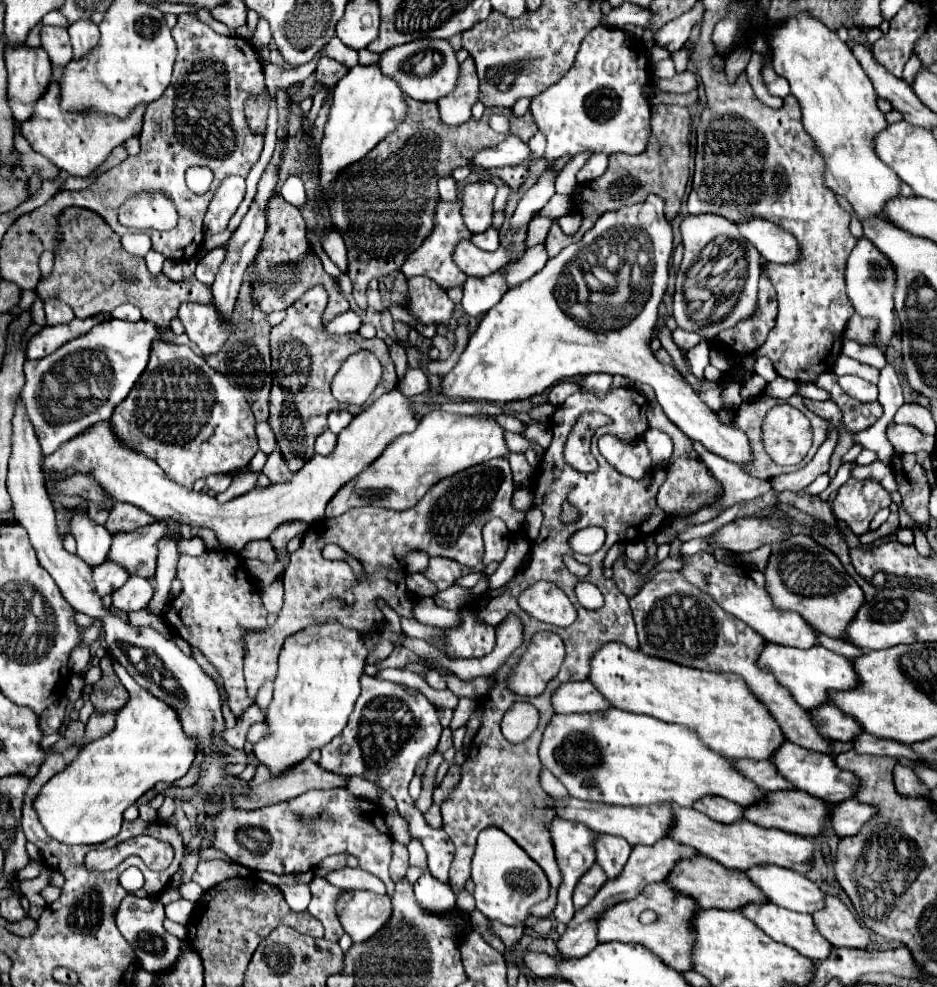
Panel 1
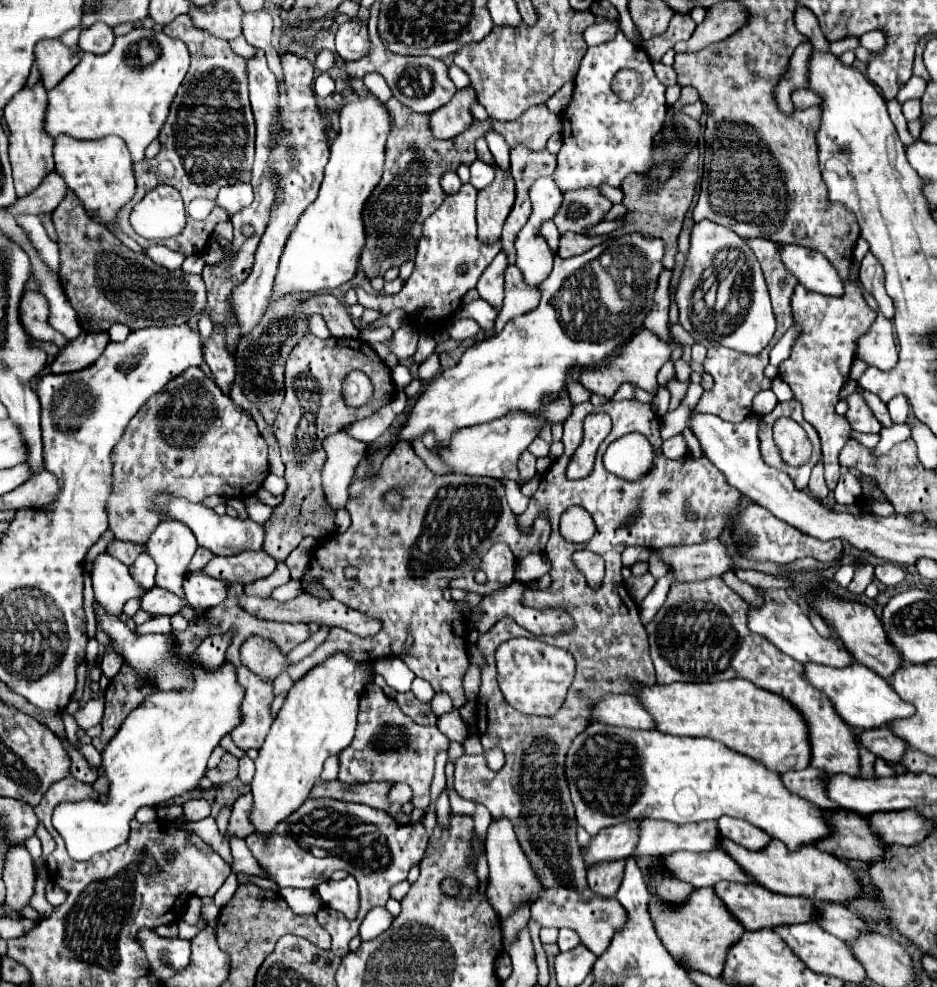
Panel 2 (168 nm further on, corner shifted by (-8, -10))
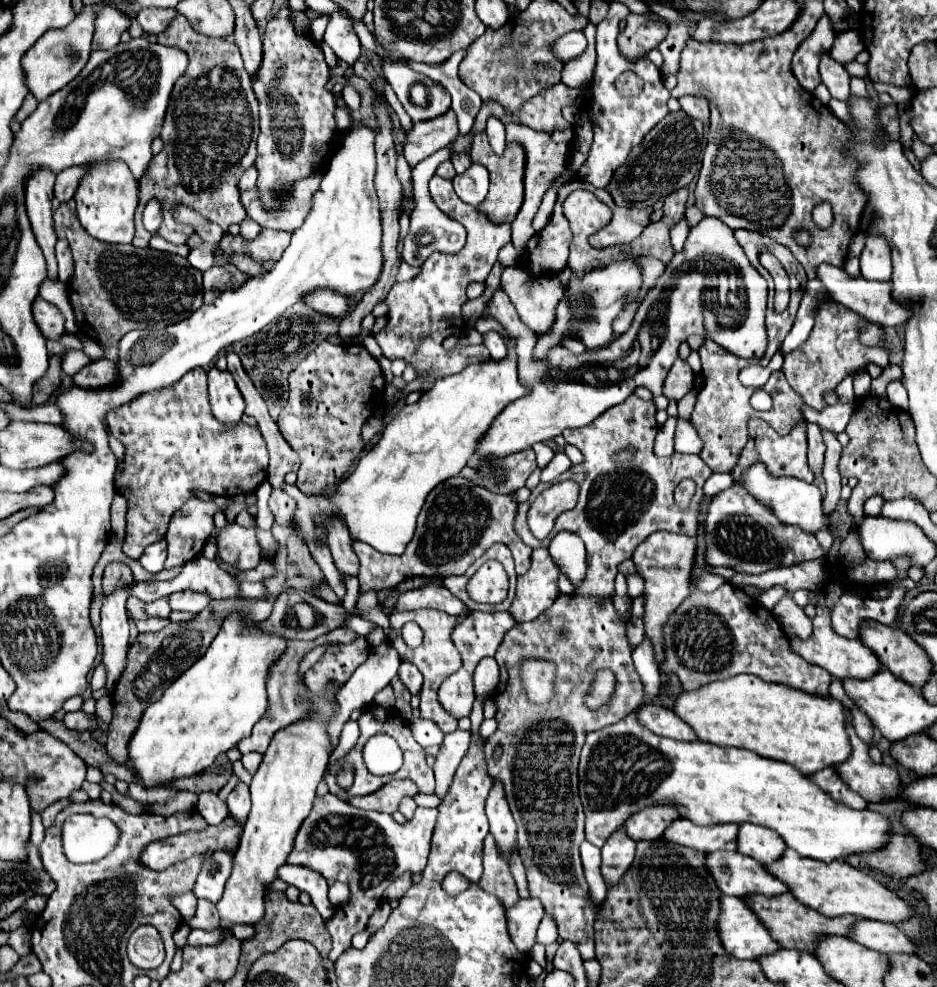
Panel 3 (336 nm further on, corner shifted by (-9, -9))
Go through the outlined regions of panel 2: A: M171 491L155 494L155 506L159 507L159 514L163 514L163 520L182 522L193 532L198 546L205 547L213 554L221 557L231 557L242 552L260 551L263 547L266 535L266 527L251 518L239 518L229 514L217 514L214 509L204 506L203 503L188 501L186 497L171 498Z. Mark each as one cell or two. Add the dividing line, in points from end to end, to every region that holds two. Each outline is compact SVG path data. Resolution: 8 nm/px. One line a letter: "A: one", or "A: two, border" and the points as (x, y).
A: one

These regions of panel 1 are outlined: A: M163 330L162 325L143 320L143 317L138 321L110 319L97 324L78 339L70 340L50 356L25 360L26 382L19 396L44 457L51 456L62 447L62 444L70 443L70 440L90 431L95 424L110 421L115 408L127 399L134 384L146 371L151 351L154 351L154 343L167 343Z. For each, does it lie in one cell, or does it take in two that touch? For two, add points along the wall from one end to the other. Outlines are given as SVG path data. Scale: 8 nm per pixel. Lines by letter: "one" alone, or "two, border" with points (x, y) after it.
A: one

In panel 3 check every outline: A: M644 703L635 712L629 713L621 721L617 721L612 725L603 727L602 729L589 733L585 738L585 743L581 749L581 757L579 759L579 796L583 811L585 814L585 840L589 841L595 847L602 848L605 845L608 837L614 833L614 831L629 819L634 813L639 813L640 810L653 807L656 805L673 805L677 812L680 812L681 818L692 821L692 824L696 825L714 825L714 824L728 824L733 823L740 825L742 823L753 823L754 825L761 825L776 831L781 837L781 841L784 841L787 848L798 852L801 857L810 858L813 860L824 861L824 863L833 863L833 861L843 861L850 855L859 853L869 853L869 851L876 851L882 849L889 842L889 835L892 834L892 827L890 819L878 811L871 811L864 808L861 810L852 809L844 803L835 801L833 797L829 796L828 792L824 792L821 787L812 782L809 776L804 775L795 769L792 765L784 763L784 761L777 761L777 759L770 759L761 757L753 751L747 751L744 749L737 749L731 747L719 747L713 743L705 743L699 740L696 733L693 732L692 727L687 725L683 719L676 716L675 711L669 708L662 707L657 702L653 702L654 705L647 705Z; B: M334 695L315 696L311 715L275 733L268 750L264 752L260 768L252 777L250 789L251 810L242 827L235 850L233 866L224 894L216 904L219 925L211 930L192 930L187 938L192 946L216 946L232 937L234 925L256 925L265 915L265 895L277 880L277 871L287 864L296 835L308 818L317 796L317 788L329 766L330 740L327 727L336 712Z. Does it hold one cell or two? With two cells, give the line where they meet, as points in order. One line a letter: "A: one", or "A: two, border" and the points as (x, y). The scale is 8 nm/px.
A: two, border (636, 711), (636, 718), (660, 736), (666, 736), (675, 740), (699, 740)
B: one

